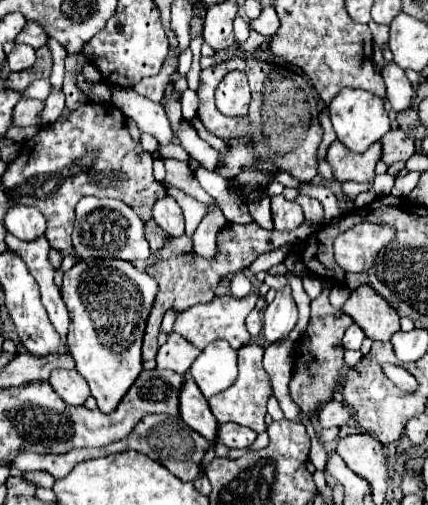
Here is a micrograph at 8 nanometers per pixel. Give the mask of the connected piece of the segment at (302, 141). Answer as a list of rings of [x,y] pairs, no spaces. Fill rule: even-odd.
[[[232,57],[224,63],[202,69],[198,97],[198,117],[212,135],[224,141],[244,139],[254,149],[254,157],[258,161],[270,161],[278,171],[286,171],[300,181],[312,181],[316,177],[316,149],[322,141],[322,125],[318,121],[318,99],[314,87],[310,87],[310,81],[306,77],[256,57]],[[242,65],[246,69],[248,83],[252,89],[254,101],[250,111],[256,121],[242,121],[242,117],[226,117],[214,105],[214,91],[218,83],[228,71],[242,71]]]

